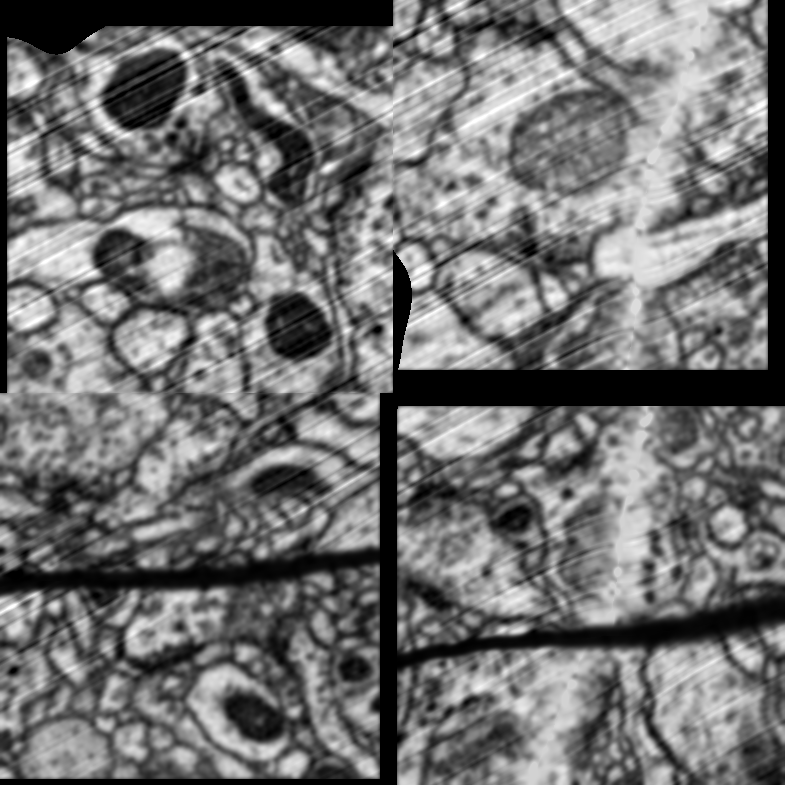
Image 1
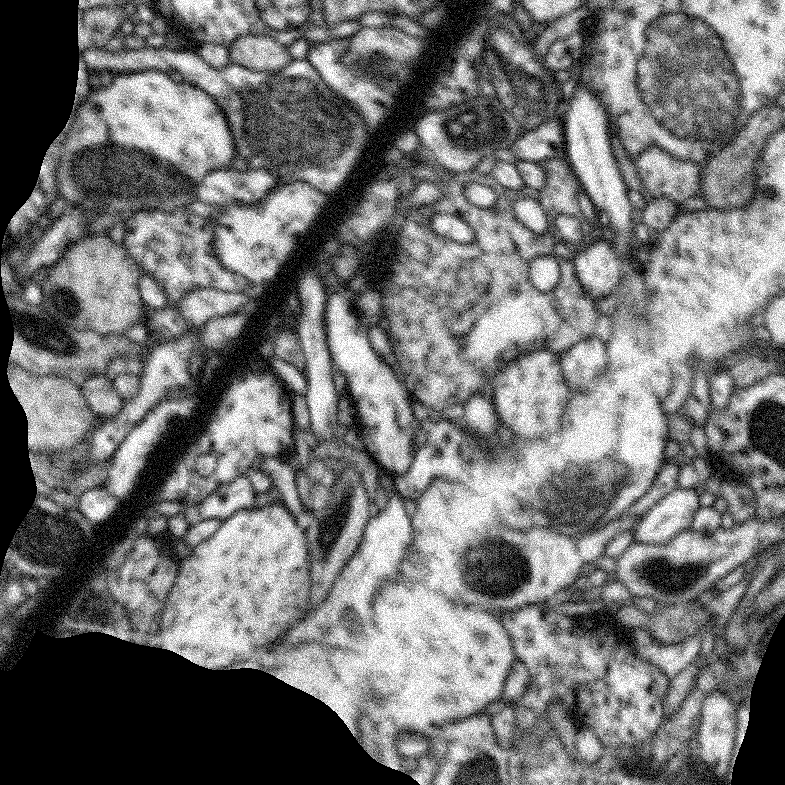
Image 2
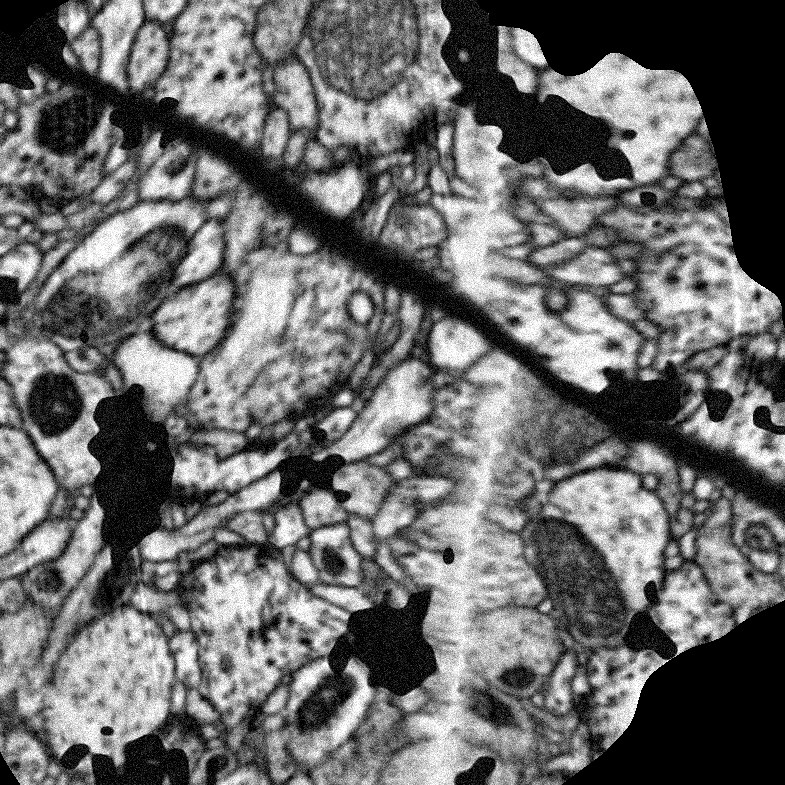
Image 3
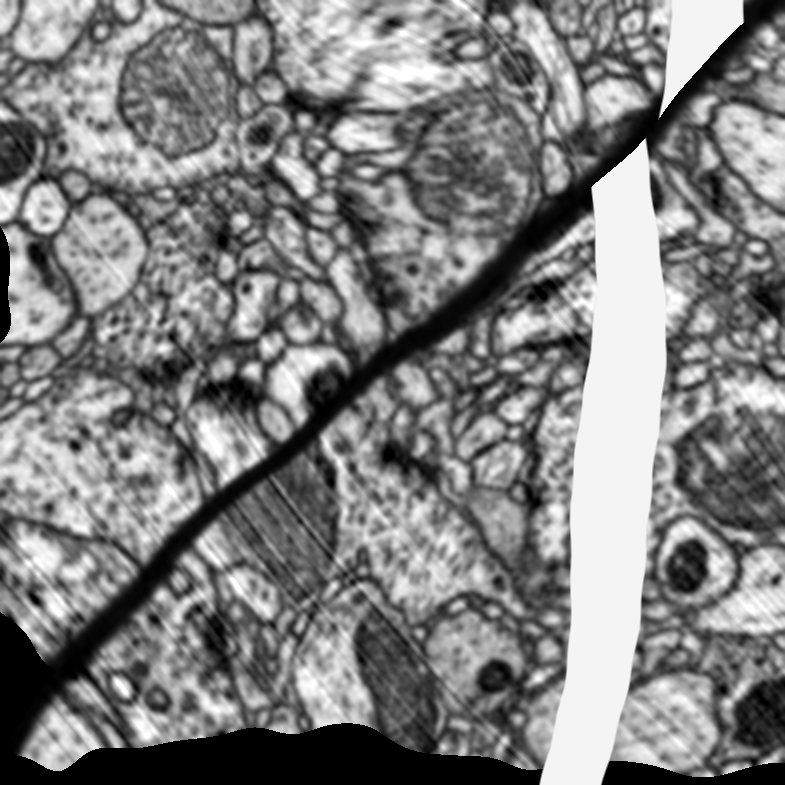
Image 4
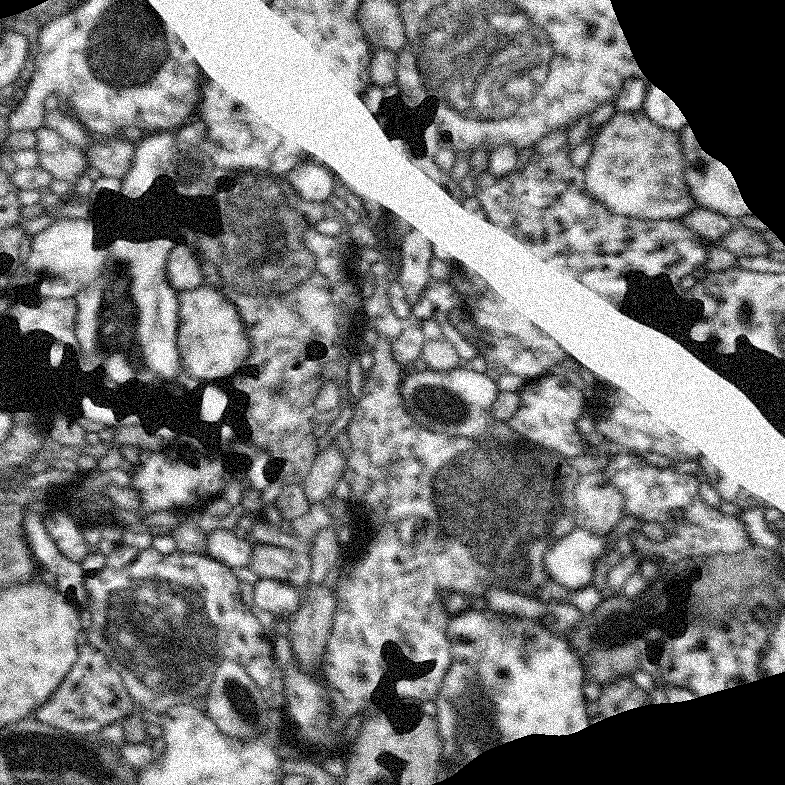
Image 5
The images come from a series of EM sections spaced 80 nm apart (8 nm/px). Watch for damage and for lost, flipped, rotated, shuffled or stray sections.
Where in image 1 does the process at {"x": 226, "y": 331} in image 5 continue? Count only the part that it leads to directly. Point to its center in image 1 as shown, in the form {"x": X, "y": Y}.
{"x": 148, "y": 339}

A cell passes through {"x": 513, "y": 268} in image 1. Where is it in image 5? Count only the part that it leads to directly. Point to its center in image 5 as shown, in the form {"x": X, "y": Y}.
{"x": 635, "y": 170}

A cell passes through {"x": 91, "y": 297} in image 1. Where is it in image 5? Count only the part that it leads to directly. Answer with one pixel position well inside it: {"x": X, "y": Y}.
{"x": 185, "y": 270}

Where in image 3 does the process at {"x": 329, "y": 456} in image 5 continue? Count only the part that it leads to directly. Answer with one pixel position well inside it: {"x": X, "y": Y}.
{"x": 357, "y": 485}

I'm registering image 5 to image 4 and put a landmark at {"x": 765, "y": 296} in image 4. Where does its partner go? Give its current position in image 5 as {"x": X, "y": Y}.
{"x": 73, "y": 503}

